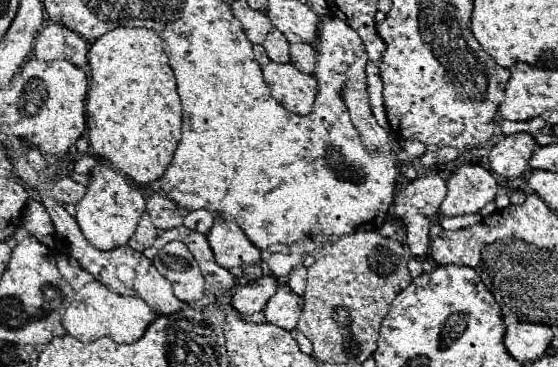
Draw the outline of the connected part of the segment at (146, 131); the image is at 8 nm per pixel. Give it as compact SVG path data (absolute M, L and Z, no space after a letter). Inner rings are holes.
M116 27L96 37L90 53L90 93L86 101L86 117L90 125L90 145L94 151L112 161L122 173L140 183L150 183L162 177L182 131L182 101L176 87L174 71L168 63L160 35L146 27Z

